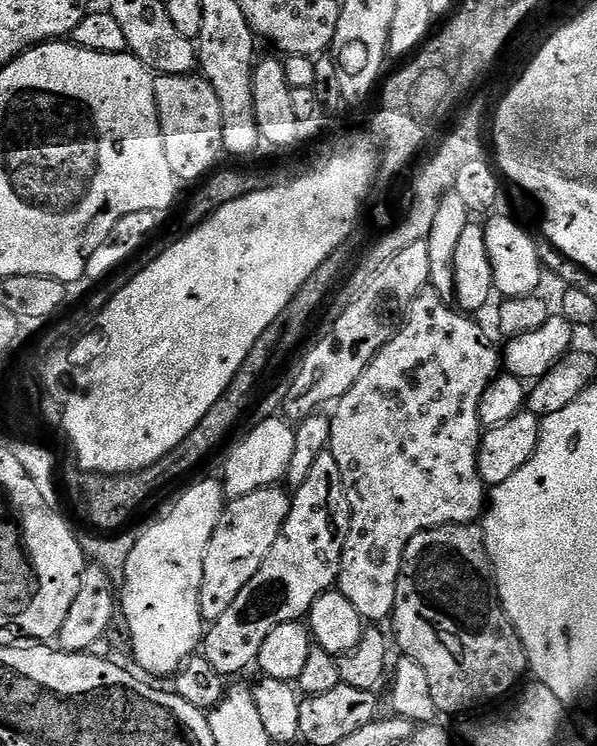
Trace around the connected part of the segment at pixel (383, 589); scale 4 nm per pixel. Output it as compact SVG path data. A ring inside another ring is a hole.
M427 287L423 292L419 292L412 299L412 307L405 315L403 324L396 329L395 336L391 340L387 340L374 354L370 366L366 366L366 370L362 370L362 378L358 378L358 382L354 382L354 386L350 386L350 390L346 390L346 394L341 400L335 401L336 413L331 413L330 416L332 425L330 426L327 451L332 452L334 462L338 462L349 515L348 533L344 539L340 569L336 571L336 584L338 591L347 598L350 606L354 606L354 610L358 610L361 620L365 622L380 622L376 620L387 621L389 619L394 604L396 579L402 562L402 554L410 537L423 529L437 528L443 524L472 524L481 519L486 507L486 485L484 479L480 477L476 461L482 435L479 413L480 398L488 381L501 371L502 356L498 348L492 345L487 330L482 325L475 324L472 321L475 319L471 315L465 314L455 307L452 307L453 309L448 307L452 307L449 301L443 300L433 288Z

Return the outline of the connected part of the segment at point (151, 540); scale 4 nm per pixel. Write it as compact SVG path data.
M200 480L192 484L172 504L172 509L161 520L148 524L137 535L134 550L126 562L122 581L123 590L119 593L118 604L128 623L128 632L132 635L132 652L136 660L152 676L168 676L180 671L181 664L201 647L206 631L206 622L200 617L200 587L202 586L202 558L210 542L214 526L224 513L226 497L221 481Z

